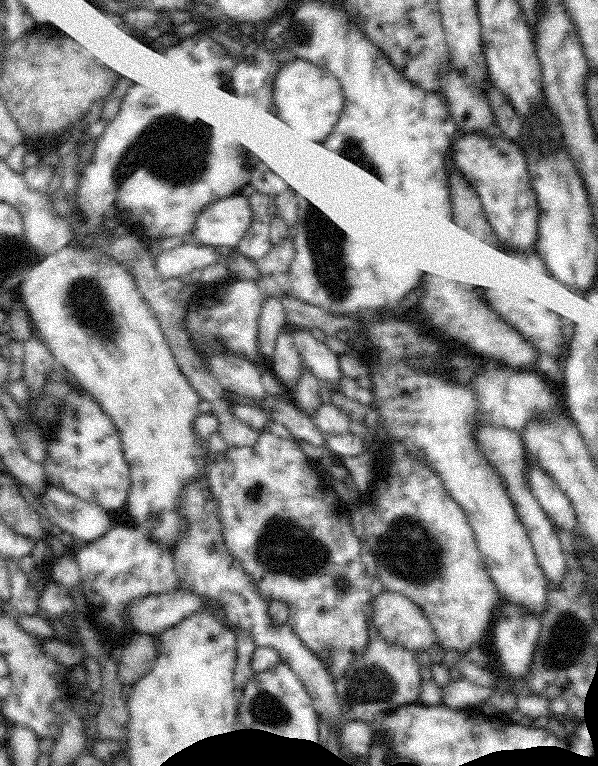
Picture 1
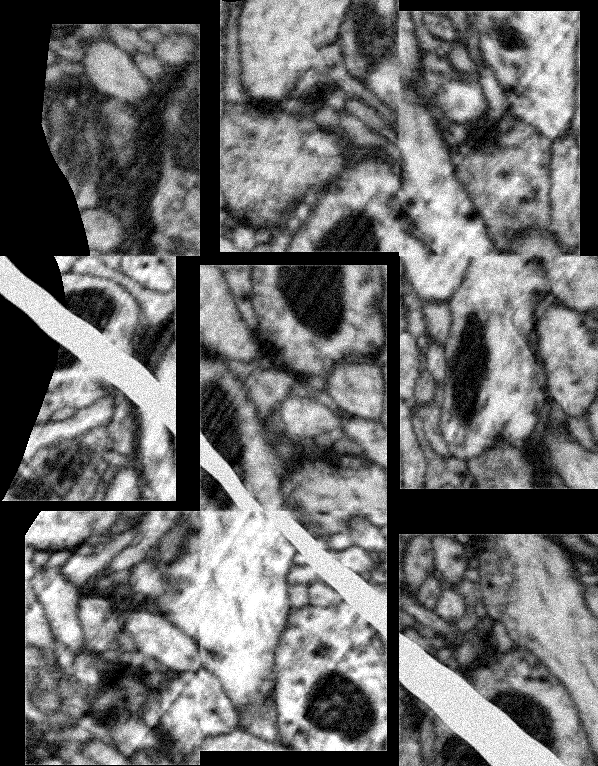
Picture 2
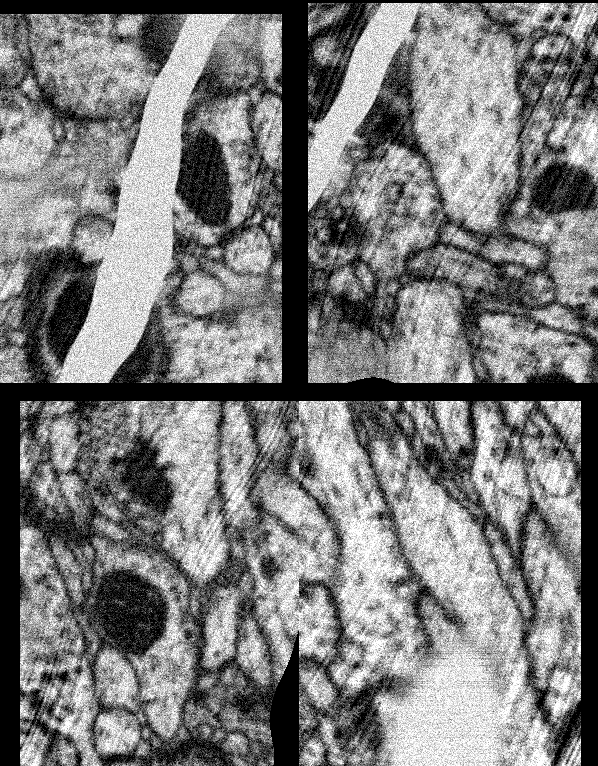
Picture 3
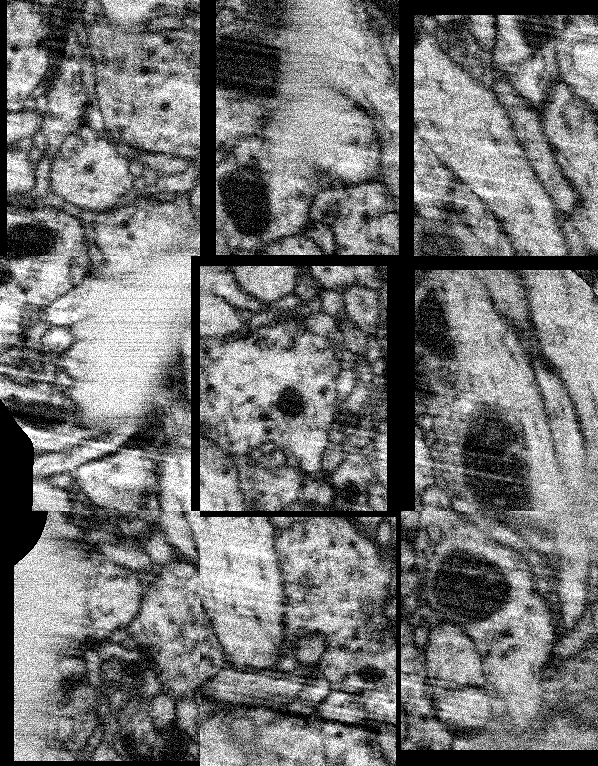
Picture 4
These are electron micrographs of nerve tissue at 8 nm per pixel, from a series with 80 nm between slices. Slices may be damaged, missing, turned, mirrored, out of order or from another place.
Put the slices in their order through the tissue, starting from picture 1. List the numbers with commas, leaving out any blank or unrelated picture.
1, 2, 3, 4

